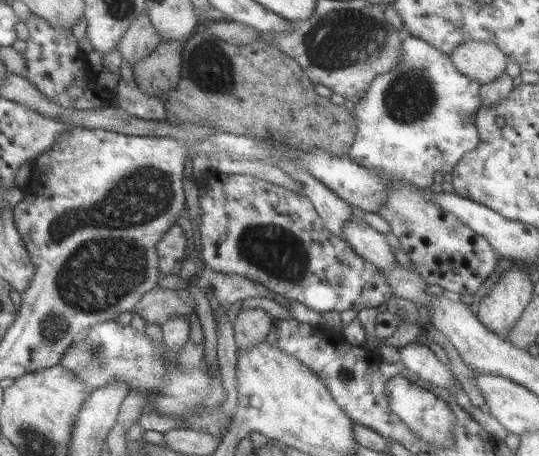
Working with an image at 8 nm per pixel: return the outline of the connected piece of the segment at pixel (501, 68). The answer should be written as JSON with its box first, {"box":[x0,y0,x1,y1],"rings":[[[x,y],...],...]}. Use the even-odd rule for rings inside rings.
{"box":[448,40,505,85],"rings":[[[463,40],[448,56],[459,73],[479,82],[479,85],[505,74],[505,54],[489,42]]]}

